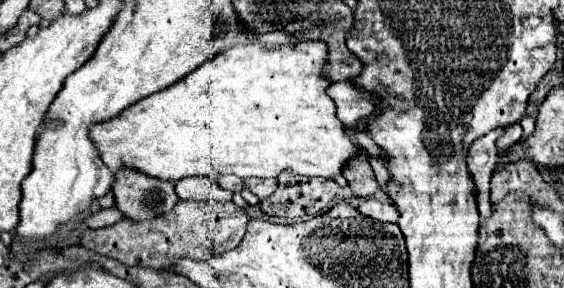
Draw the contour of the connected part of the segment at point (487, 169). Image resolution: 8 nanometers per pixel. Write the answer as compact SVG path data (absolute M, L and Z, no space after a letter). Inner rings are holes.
M495 128L491 134L485 134L477 138L467 154L467 166L473 174L473 180L477 184L477 204L479 204L479 214L483 220L491 216L491 202L489 202L489 180L491 172L495 170L499 150L495 146L495 140L505 132L505 128Z

